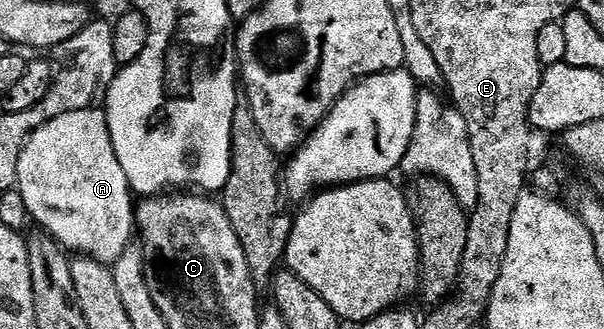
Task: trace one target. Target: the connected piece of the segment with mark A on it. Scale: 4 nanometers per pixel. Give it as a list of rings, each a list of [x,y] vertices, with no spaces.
[[[103,108],[71,111],[34,130],[18,159],[16,188],[26,199],[31,220],[73,254],[112,267],[133,244],[134,194],[118,163]]]

